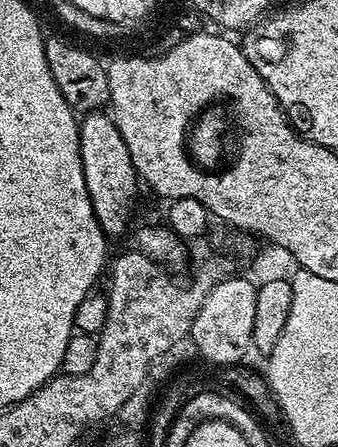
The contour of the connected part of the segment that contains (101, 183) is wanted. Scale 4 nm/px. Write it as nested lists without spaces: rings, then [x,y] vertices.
[[[101,110],[86,113],[78,128],[84,181],[87,182],[87,192],[92,200],[93,213],[106,237],[119,236],[129,224],[137,188],[139,189],[139,177],[134,170],[126,143],[108,113]]]

